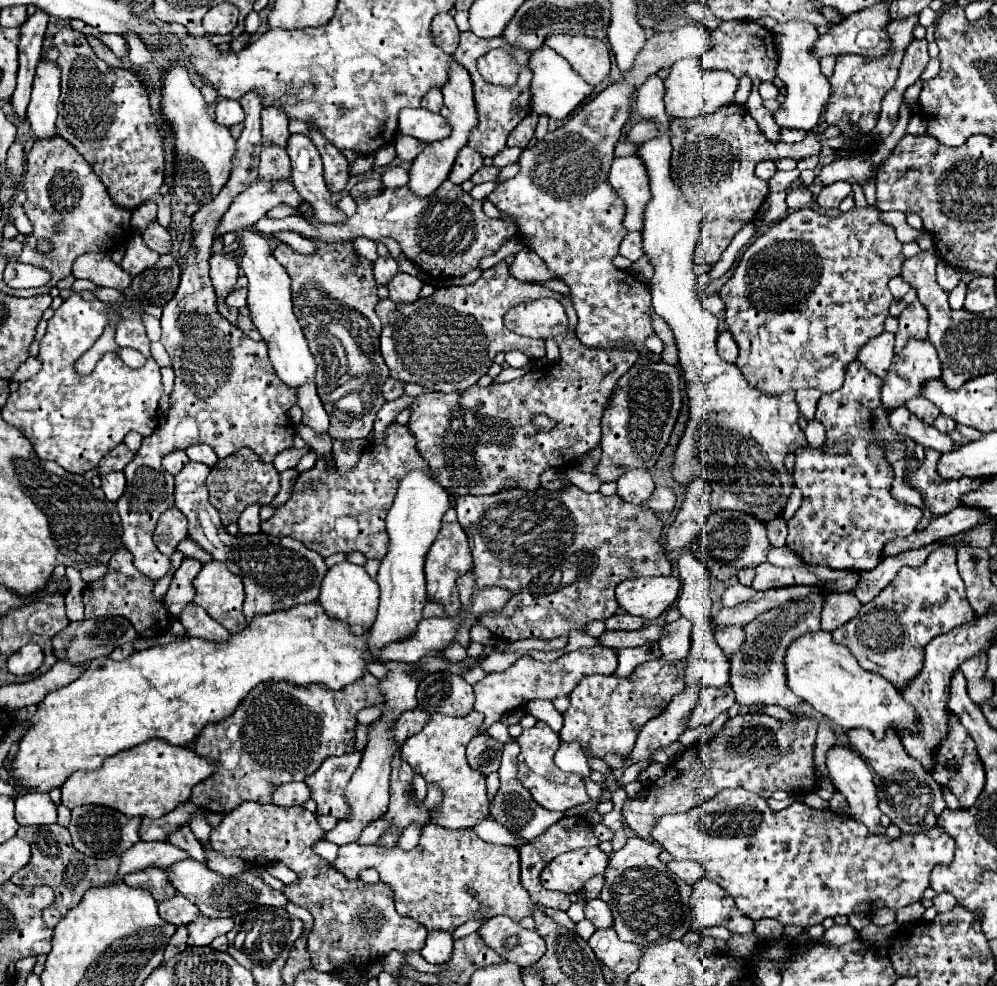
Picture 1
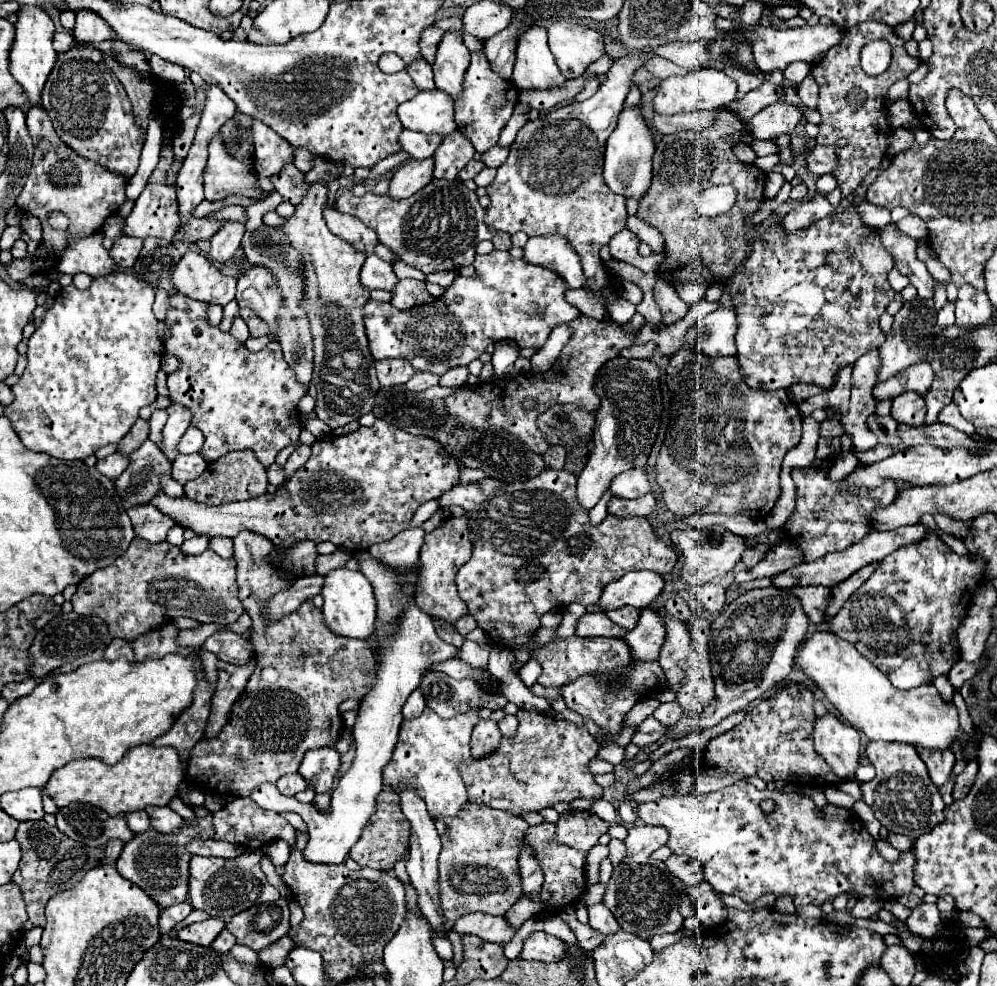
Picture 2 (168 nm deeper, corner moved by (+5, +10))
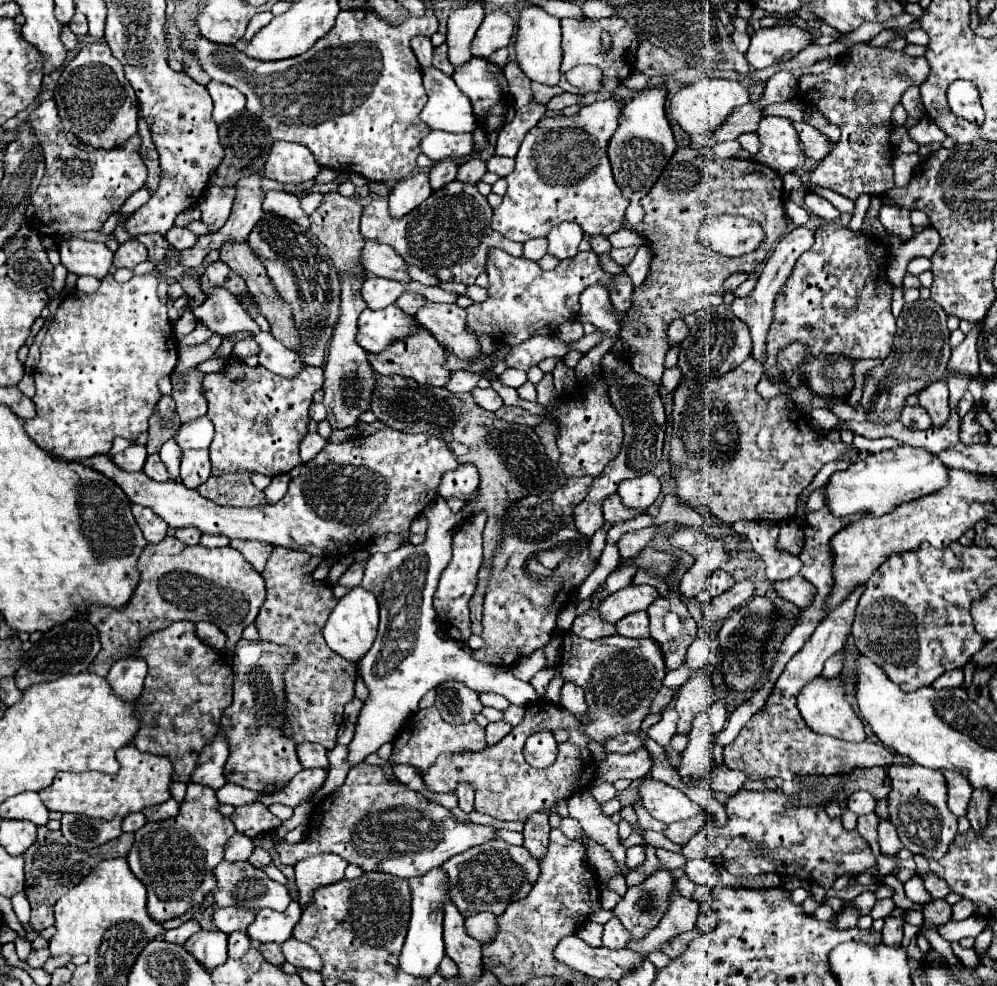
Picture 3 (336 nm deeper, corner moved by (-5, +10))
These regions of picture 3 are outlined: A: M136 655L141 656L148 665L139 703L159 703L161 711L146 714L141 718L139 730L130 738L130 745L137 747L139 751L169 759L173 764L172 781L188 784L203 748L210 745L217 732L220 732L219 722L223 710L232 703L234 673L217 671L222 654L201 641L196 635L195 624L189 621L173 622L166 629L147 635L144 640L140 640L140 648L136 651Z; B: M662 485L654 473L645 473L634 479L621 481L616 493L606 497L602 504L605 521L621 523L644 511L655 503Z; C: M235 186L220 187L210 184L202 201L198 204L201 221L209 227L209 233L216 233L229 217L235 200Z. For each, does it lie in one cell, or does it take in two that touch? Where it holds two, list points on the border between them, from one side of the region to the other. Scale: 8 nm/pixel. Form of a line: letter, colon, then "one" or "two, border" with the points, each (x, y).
A: one
B: two, border (616, 491), (619, 500), (626, 507), (644, 510)
C: one

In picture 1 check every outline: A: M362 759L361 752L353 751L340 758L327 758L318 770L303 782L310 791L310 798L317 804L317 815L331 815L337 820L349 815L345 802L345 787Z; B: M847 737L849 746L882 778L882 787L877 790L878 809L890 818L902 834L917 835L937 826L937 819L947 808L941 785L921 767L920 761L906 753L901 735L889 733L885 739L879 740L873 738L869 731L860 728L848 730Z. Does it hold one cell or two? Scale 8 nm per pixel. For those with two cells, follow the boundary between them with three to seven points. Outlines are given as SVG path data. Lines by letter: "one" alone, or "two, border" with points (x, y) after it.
A: one
B: one

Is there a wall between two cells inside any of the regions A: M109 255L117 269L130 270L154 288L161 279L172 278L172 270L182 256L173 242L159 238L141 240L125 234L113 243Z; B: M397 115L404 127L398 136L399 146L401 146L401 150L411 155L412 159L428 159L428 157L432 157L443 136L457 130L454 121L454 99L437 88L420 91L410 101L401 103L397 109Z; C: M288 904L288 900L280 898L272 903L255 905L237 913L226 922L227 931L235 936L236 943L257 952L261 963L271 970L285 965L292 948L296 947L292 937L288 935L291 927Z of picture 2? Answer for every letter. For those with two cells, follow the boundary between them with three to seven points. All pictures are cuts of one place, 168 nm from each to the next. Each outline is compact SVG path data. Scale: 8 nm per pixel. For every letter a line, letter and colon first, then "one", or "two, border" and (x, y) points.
A: two, border (144, 240), (138, 256), (129, 269)
B: two, border (404, 128), (424, 133), (435, 133), (442, 137)
C: two, border (287, 934), (265, 946), (258, 953)

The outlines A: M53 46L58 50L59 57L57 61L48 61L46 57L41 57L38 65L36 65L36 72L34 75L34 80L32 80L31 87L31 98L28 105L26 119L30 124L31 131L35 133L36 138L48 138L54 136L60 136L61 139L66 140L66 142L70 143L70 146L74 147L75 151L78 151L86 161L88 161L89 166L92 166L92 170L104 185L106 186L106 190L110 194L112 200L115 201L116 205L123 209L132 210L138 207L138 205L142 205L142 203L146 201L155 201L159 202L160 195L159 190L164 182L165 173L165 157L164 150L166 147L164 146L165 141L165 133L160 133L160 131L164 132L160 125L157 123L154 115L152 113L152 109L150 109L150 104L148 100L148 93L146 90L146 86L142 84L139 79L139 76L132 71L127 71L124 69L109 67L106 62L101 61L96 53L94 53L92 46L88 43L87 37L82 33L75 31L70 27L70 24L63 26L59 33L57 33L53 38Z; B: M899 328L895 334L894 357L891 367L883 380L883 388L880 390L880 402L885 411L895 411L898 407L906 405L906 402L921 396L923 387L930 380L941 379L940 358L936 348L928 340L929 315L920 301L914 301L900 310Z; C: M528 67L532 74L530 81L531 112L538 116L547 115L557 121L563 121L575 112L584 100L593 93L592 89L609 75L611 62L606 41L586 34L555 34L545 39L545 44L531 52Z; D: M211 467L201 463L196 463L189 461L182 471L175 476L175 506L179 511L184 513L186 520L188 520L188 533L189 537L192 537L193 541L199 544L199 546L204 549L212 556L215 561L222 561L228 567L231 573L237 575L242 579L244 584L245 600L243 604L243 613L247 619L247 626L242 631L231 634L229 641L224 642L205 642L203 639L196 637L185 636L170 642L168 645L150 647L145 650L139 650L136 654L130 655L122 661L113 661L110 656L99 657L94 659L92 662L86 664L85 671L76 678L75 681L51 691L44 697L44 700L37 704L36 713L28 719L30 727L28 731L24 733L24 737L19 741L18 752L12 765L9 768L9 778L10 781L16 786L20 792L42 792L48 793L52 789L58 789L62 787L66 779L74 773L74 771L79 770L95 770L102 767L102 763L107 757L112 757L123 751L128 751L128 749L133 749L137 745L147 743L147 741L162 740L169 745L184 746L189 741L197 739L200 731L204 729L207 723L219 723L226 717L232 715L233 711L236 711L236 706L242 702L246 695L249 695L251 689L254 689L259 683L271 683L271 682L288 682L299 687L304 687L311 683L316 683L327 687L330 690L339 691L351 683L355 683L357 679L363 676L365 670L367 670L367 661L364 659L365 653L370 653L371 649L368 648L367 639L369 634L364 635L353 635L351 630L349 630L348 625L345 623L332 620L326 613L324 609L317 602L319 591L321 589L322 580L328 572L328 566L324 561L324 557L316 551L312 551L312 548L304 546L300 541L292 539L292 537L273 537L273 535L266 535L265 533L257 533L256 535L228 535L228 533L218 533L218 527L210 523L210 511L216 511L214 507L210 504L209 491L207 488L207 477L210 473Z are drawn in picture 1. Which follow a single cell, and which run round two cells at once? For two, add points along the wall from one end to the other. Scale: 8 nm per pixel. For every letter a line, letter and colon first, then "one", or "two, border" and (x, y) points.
A: two, border (57, 61), (60, 69), (60, 91), (56, 104), (57, 114), (55, 120), (57, 135)
B: two, border (927, 340), (912, 339), (900, 352), (895, 354)
C: two, border (545, 44), (555, 50), (592, 88)
D: two, border (316, 602), (295, 604), (287, 609), (277, 609), (273, 612), (258, 614), (247, 624)

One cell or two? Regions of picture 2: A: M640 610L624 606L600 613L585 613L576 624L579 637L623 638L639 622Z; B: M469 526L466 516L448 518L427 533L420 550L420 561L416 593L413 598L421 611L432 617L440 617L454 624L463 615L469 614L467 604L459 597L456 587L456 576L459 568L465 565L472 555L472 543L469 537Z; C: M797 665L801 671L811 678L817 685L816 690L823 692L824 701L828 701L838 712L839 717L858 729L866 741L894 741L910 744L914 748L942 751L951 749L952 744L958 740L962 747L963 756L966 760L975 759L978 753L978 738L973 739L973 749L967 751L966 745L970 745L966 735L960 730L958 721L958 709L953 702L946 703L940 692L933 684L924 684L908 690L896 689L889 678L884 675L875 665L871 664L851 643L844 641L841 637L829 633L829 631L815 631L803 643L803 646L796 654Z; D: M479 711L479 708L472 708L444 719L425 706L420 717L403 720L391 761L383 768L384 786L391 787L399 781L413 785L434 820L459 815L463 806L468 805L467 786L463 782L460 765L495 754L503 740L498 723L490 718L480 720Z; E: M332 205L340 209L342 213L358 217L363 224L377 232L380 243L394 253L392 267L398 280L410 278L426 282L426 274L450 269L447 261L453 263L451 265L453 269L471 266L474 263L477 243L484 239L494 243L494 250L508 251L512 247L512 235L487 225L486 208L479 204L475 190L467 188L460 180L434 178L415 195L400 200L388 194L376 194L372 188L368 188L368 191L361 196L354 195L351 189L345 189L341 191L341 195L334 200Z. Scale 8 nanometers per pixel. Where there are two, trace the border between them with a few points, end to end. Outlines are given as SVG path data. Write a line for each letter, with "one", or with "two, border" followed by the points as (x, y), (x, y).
A: two, border (606, 612), (616, 624), (628, 630)
B: one
C: one
D: two, border (479, 719), (472, 726), (469, 737), (470, 753), (473, 758)
E: two, border (394, 254), (398, 254), (406, 262), (420, 269), (425, 274)

